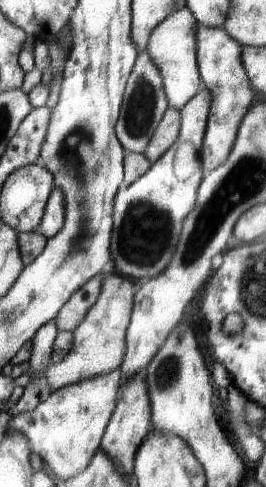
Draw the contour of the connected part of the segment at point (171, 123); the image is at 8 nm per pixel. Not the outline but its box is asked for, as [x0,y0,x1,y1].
[145,107,180,163]

